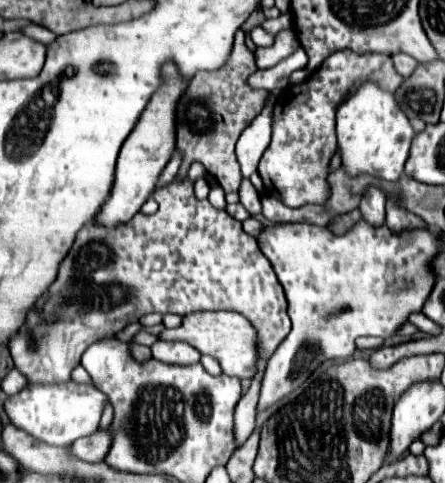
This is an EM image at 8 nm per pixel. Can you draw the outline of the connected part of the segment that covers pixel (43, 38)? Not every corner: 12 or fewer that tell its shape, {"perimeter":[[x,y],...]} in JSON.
{"perimeter":[[26,25],[20,29],[26,37],[50,43],[56,37],[40,25]]}

